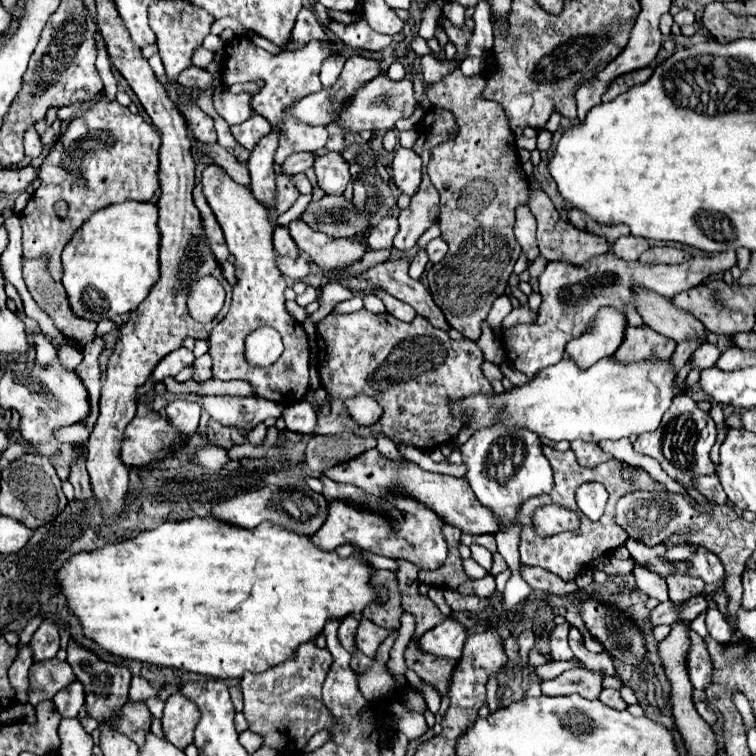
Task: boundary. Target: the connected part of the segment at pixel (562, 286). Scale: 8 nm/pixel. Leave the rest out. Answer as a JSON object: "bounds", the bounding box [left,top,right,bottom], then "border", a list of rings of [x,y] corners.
{"bounds":[504,251,736,379],"border":[[[724,251],[714,257],[692,257],[690,261],[680,265],[642,265],[638,261],[628,263],[612,257],[612,253],[594,257],[582,267],[552,261],[540,275],[540,295],[544,301],[538,311],[538,321],[532,325],[514,325],[504,331],[506,359],[516,371],[532,379],[540,369],[556,365],[562,359],[566,343],[580,337],[592,325],[596,311],[602,305],[614,305],[618,309],[624,309],[626,301],[634,303],[630,283],[638,281],[638,285],[646,289],[654,289],[664,297],[674,297],[680,291],[700,285],[700,281],[710,275],[732,269],[736,263],[736,251]]]}

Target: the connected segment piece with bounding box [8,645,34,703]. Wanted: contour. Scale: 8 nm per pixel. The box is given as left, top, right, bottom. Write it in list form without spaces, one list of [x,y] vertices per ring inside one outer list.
[[[26,645],[26,647],[20,647],[16,661],[12,663],[12,667],[8,671],[10,683],[16,689],[16,701],[20,701],[20,703],[28,701],[26,699],[26,693],[28,693],[28,671],[30,671],[32,663],[34,663],[32,651],[30,651],[30,645]]]

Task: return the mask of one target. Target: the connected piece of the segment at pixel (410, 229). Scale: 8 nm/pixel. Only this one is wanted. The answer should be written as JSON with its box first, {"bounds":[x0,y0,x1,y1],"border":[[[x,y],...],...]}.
{"bounds":[394,169,438,251],"border":[[[426,169],[422,171],[422,185],[418,193],[412,197],[410,205],[400,211],[400,231],[394,237],[394,247],[398,251],[408,251],[416,245],[420,235],[438,221],[438,193],[436,187],[430,183]]]}

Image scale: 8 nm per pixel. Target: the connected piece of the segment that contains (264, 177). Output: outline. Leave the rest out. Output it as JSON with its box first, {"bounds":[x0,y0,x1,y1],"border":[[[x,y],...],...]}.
{"bounds":[248,131,278,201],"border":[[[272,131],[250,153],[250,161],[248,161],[248,169],[250,169],[250,177],[252,177],[250,189],[258,201],[272,201],[272,197],[276,193],[276,189],[274,189],[276,139],[278,139],[278,135]]]}

